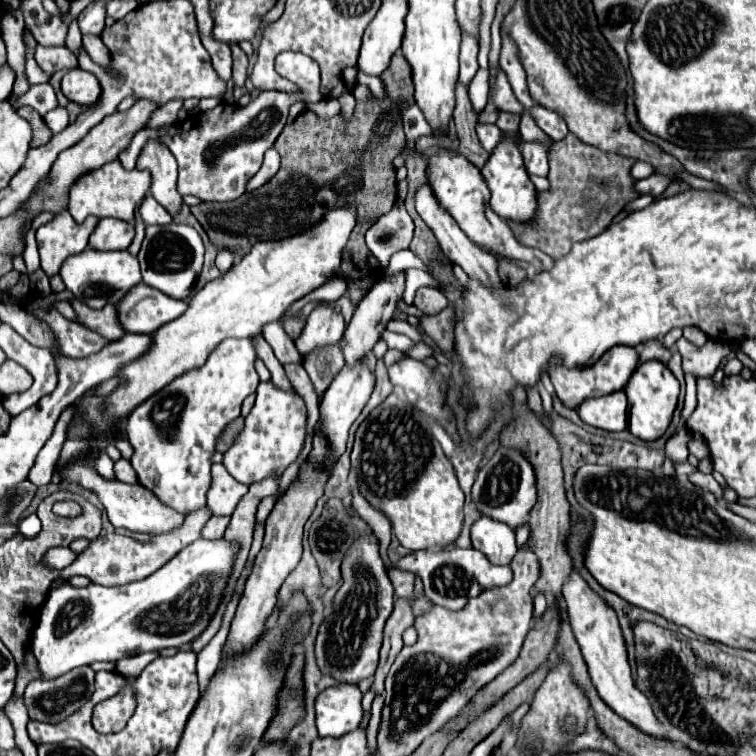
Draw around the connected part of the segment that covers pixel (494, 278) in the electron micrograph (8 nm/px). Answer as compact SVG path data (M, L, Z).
M425 182L423 186L419 186L417 192L415 192L415 210L417 210L417 214L423 218L423 222L433 230L433 234L435 234L435 238L437 238L437 242L439 242L443 254L445 254L451 262L459 264L471 278L479 278L483 284L489 284L489 282L491 282L491 284L499 286L497 260L495 260L495 256L483 252L479 246L475 246L475 244L465 236L465 232L457 226L457 222L451 218L451 214L439 204L439 200L435 198L435 194L433 194L433 190L431 190L431 186L429 186L427 182Z

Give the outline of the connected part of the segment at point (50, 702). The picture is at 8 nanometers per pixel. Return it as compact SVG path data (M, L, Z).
M81 666L81 668L73 668L71 672L55 678L55 680L33 680L33 682L29 682L29 686L25 688L25 696L23 696L29 718L39 720L39 722L53 722L53 724L63 722L73 712L77 712L83 702L87 702L91 698L91 692L95 690L93 688L93 676L95 676L95 672L91 670L91 666Z

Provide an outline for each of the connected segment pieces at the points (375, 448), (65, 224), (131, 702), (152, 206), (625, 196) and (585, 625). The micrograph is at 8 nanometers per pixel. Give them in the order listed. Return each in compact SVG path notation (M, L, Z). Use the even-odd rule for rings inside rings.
M397 394L387 396L383 404L379 404L359 426L355 434L355 444L351 452L351 468L357 474L361 494L367 498L367 502L385 512L387 518L393 524L395 536L399 538L401 546L405 546L411 552L417 550L429 550L435 546L449 546L453 544L463 526L463 502L465 494L459 488L457 476L453 472L453 464L445 456L441 444L433 438L431 428L415 406L399 398Z
M69 212L55 216L37 230L37 244L41 254L41 268L47 276L55 276L61 270L61 264L87 248L89 236L97 226L97 218L89 216L81 226L75 224Z
M123 688L123 692L119 692L119 696L113 696L95 706L93 726L101 734L119 732L126 726L135 708L136 700L133 688Z
M145 196L139 212L145 224L171 224L173 222L171 214L153 196Z
M571 132L557 142L555 154L555 160L549 160L551 192L537 194L535 226L515 222L509 222L509 226L519 234L519 240L525 246L539 248L551 258L563 258L575 242L603 232L611 224L613 216L617 216L627 202L637 198L633 192L635 180L629 176L635 162L623 156L603 156L597 148L575 140Z
M575 570L571 572L569 582L563 586L563 598L567 604L573 634L577 638L581 652L585 656L585 662L589 666L591 682L597 688L603 702L609 704L621 718L631 722L641 732L647 732L649 736L655 736L659 740L667 738L663 728L661 728L661 722L657 720L657 716L651 708L651 702L647 702L647 696L635 688L635 682L631 678L631 668L627 662L627 650L625 650L623 634L619 628L615 610L611 606L607 606L603 602L603 598L599 598L595 592L591 592L587 582Z

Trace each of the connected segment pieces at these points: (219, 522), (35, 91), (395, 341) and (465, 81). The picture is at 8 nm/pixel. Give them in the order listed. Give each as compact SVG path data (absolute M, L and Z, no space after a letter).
M215 516L209 518L209 522L201 530L201 538L205 538L205 540L223 538L223 532L225 532L227 524L229 524L229 518L215 518Z
M47 82L47 84L37 84L37 86L31 86L29 88L29 92L25 94L25 96L21 96L21 98L11 98L9 100L15 108L19 108L19 106L31 106L31 108L35 108L41 116L45 116L47 112L51 112L51 110L55 110L59 104L57 104L57 98L55 98L55 92L53 92L53 88L51 88L51 84Z
M387 330L381 334L381 340L385 340L385 344L387 344L389 348L397 348L397 350L401 350L401 352L405 352L405 350L409 350L409 348L413 346L413 342L411 342L407 336L395 334L395 332L387 332Z
M463 34L463 42L461 42L461 74L459 74L459 82L463 86L469 86L471 80L475 78L479 64L477 64L477 50L479 44L473 36Z

